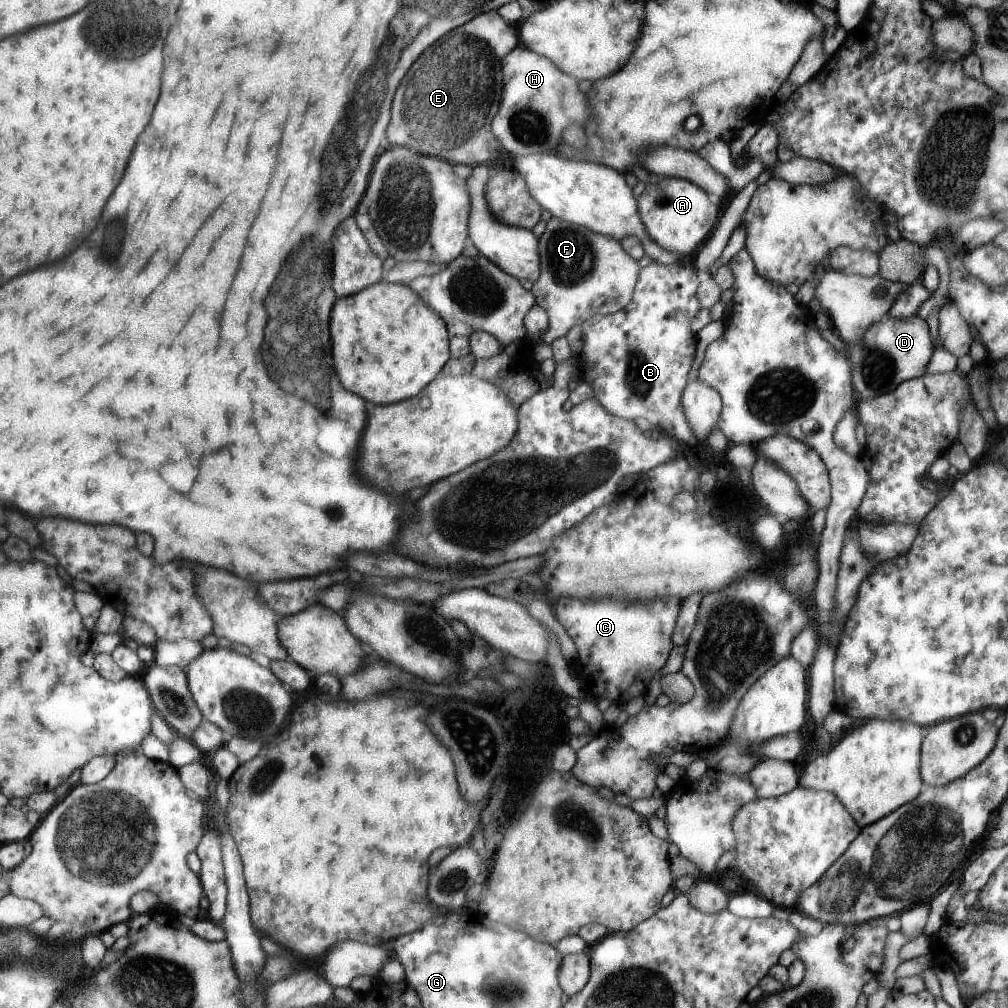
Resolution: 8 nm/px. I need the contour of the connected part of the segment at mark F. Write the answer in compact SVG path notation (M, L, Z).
M552 216L538 238L541 274L537 281L532 282L530 293L535 296L536 305L545 309L548 325L538 340L527 340L527 336L521 338L518 345L522 348L521 355L532 343L550 344L565 335L571 326L580 325L593 315L606 315L623 309L632 300L632 290L640 272L637 260L628 255L620 241L597 234L588 227Z

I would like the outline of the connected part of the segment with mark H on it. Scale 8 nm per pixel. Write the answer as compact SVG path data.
M516 46L503 58L501 76L505 78L491 129L502 148L511 154L555 152L567 126L576 123L583 127L592 118L585 94L577 89L579 80L528 47Z

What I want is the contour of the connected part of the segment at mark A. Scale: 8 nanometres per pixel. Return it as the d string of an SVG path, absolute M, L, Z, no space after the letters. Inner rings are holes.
M663 177L657 183L646 183L644 189L636 196L636 202L646 233L658 245L665 250L677 253L679 257L689 254L693 248L697 248L707 238L707 234L715 228L715 220L717 220L717 212L719 212L715 208L715 204L709 200L709 196L705 194L705 190L685 178Z

